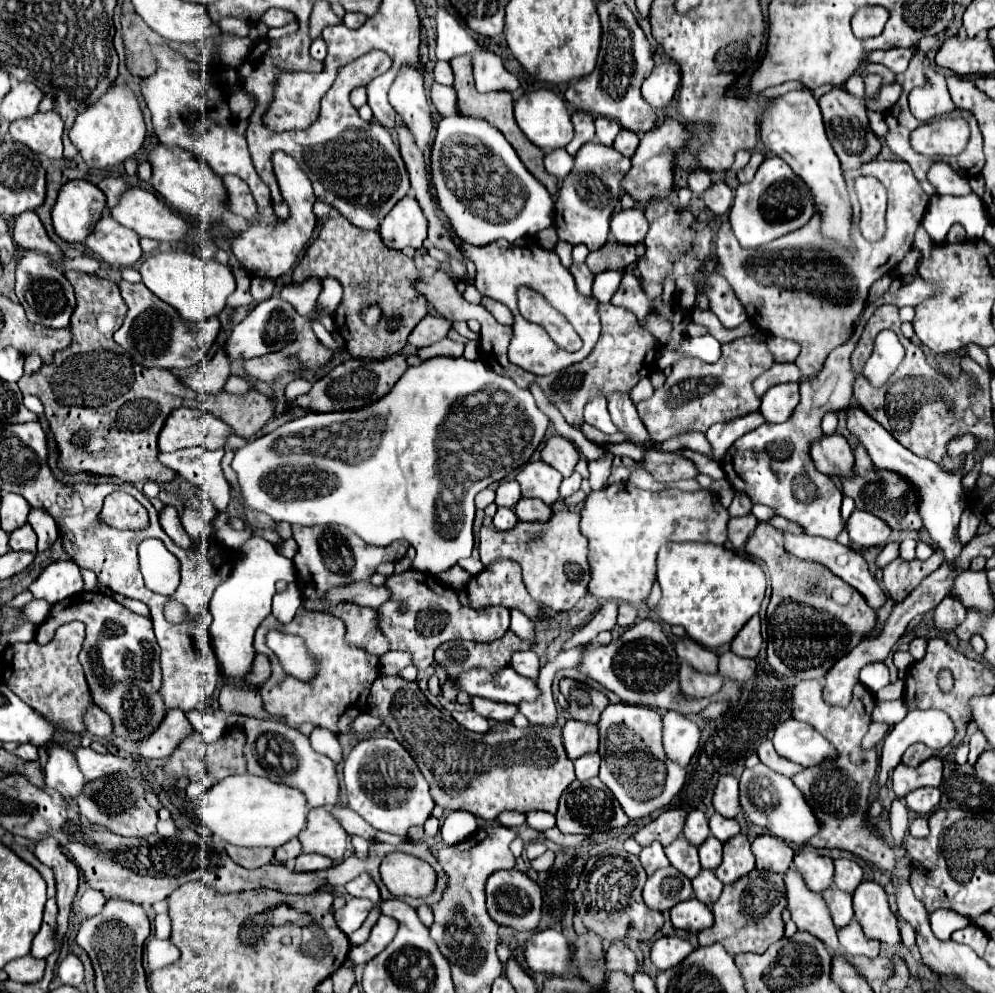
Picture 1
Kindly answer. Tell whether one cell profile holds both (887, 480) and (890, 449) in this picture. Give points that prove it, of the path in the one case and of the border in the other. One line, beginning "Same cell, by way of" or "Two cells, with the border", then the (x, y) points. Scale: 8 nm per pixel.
Two cells, with the border (859, 444), (862, 444), (870, 454), (874, 467), (898, 472), (917, 488), (919, 512), (923, 519), (924, 528)

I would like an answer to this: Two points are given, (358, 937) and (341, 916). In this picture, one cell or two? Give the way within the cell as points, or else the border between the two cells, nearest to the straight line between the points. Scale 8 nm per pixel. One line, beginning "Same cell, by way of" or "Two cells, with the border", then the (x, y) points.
Two cells, with the border (348, 936), (350, 936), (354, 931), (357, 931), (362, 926), (362, 923), (364, 923), (364, 921), (368, 918), (368, 915), (374, 910), (375, 904)

